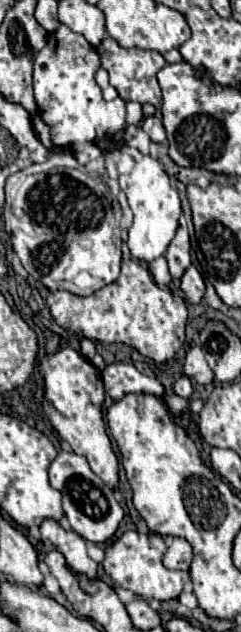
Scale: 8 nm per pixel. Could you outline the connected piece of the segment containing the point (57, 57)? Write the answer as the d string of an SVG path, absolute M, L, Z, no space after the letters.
M59 26L57 32L49 36L47 46L37 54L33 62L33 88L35 88L35 102L39 106L39 116L51 128L53 144L69 148L79 164L87 164L101 156L101 148L95 144L97 138L111 138L125 126L125 100L111 100L107 102L101 94L101 88L95 82L95 72L101 66L97 50L85 42L85 38L65 26Z

